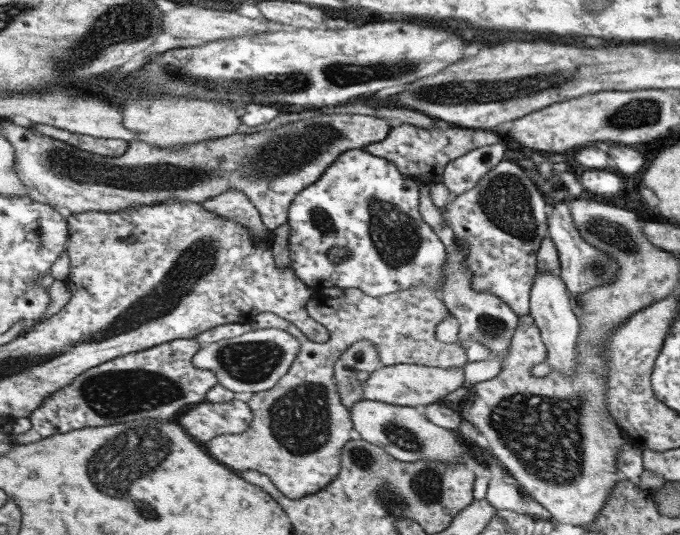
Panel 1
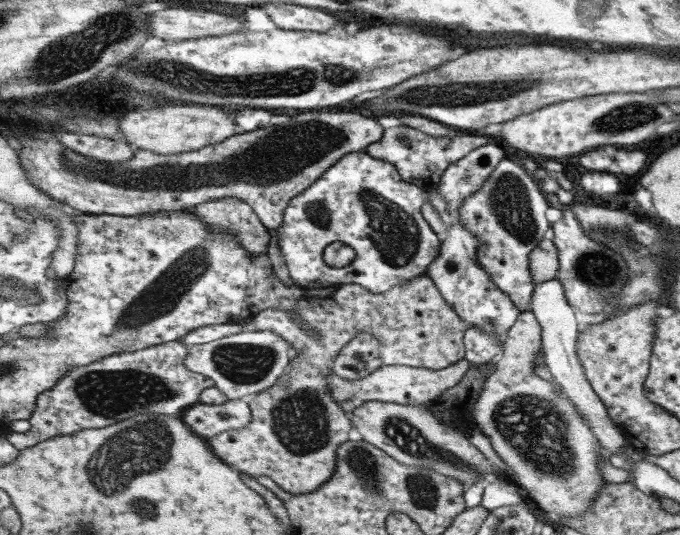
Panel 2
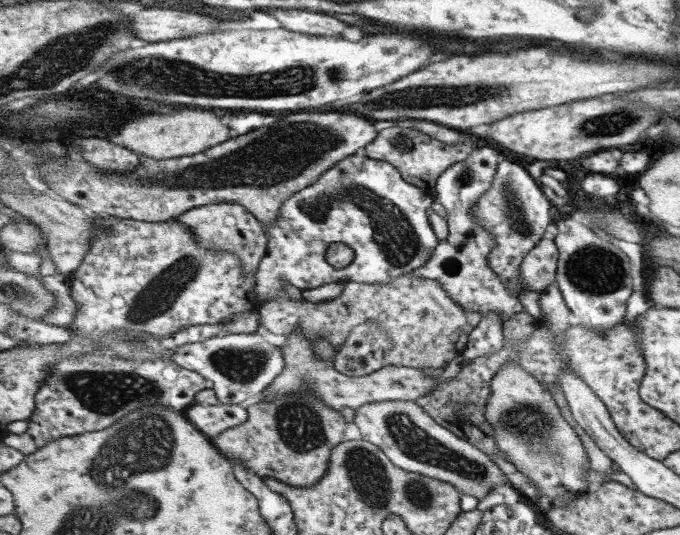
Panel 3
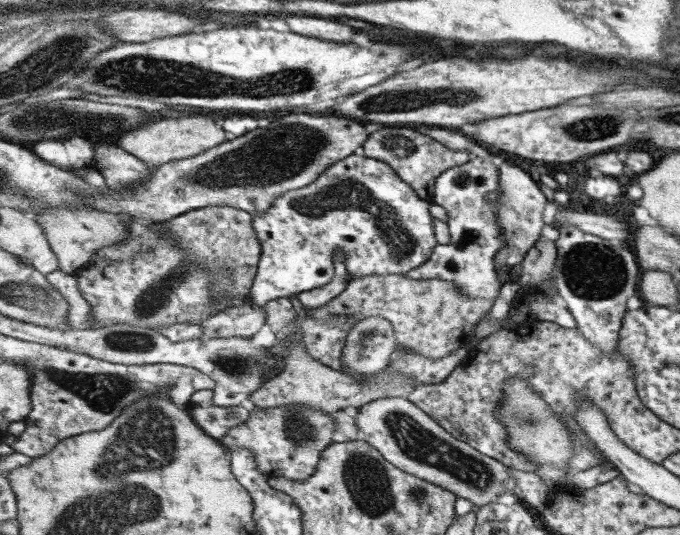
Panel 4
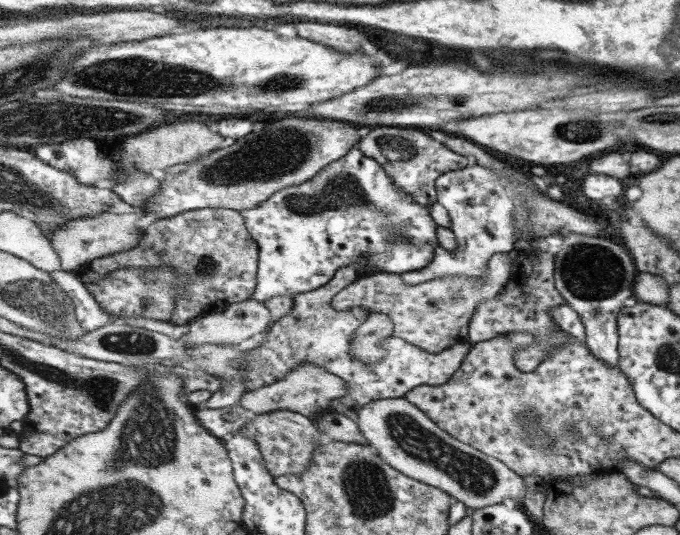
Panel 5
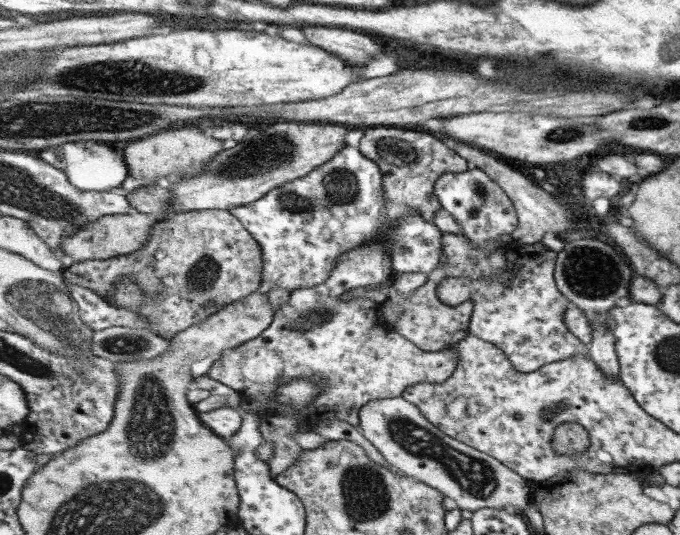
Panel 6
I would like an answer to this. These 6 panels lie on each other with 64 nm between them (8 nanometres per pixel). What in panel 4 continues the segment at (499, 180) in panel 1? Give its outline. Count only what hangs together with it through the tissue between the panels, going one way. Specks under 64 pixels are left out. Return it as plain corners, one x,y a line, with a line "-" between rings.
504,162
500,168
500,194
488,193
487,199
496,202
496,212
499,213
500,228
508,245
504,246
496,254
496,266
517,266
523,262
527,253
535,246
535,243
542,237
543,226
545,226
545,208
548,200
543,194
539,182
531,178
527,168
519,168
511,163

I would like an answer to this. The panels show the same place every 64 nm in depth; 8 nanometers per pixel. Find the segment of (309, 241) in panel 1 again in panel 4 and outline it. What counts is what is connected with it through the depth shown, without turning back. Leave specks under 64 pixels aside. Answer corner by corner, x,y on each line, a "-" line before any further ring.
362,151
336,162
311,185
286,192
263,215
252,216
263,245
258,273
252,286
252,302
263,306
279,297
328,285
335,278
335,250
345,252
344,264
354,280
371,275
405,275
423,266
440,244
436,237
435,220
430,214
432,204
421,198
389,163
369,158

